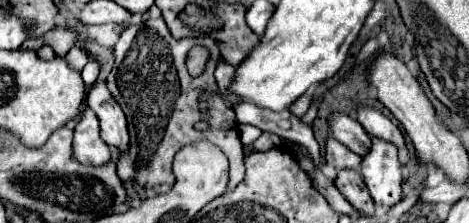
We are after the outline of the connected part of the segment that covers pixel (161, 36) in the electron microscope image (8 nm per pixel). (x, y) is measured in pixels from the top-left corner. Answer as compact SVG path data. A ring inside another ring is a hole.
M156 21L154 25L142 25L142 27L128 27L122 31L118 43L114 45L114 67L106 77L108 89L122 105L122 111L128 119L128 133L130 143L128 151L122 151L118 157L118 177L122 181L136 181L142 189L152 189L158 185L174 185L174 173L172 173L172 159L174 155L194 141L212 141L230 161L230 179L228 179L228 191L232 191L242 179L244 179L244 151L238 137L238 127L234 121L234 111L224 103L222 97L212 97L208 101L208 117L200 117L200 111L196 109L198 97L202 89L208 89L216 93L218 85L214 81L214 67L220 57L220 51L216 43L210 37L198 37L198 39L174 39L166 31L164 21ZM192 47L206 47L210 51L206 69L198 77L190 77L186 69L188 51ZM200 119L208 119L212 129L206 133L200 133L194 129L194 123Z

